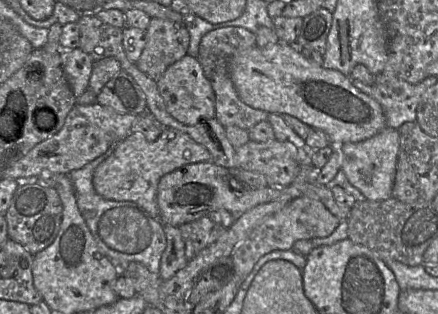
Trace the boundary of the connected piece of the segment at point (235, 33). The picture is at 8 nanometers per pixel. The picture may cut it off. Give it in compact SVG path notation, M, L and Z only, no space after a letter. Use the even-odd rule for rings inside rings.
M234 26L211 30L200 41L197 59L215 93L215 118L224 127L237 126L249 130L268 119L268 112L252 108L239 98L228 70L228 63L233 55L254 46L256 46L255 34L248 29Z

